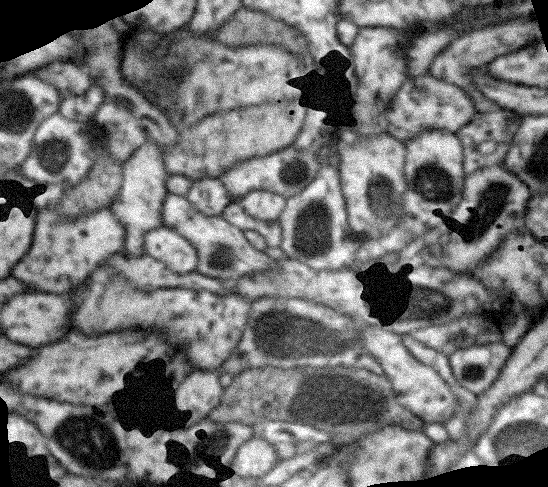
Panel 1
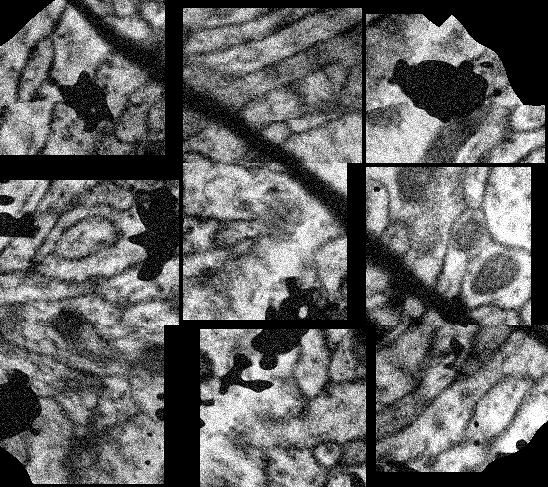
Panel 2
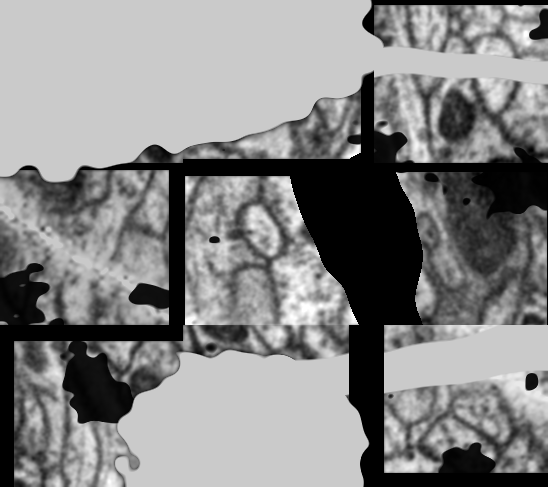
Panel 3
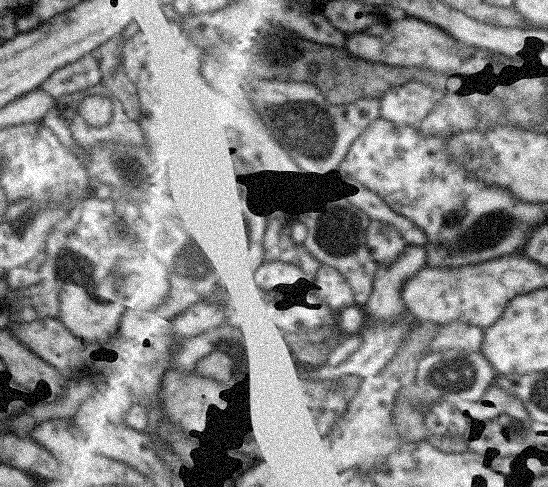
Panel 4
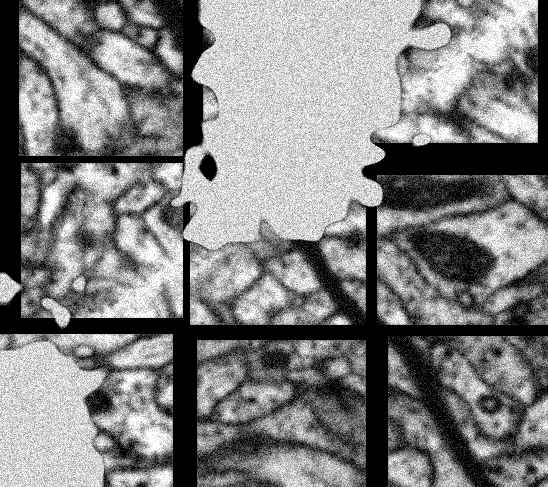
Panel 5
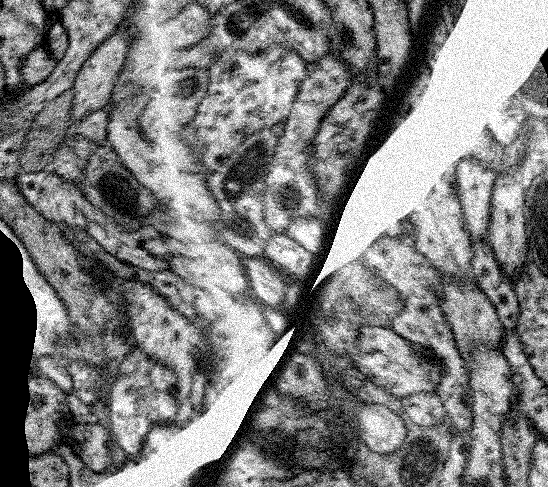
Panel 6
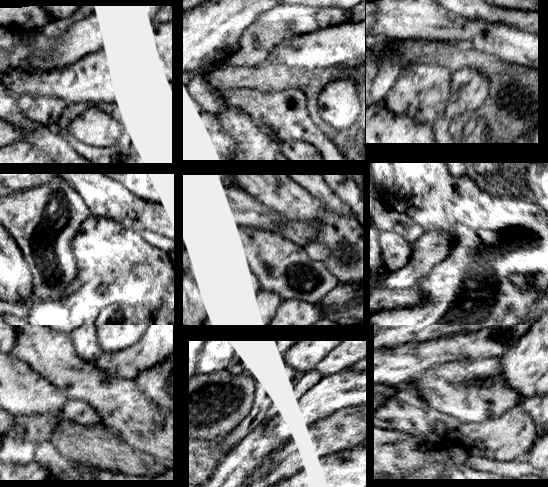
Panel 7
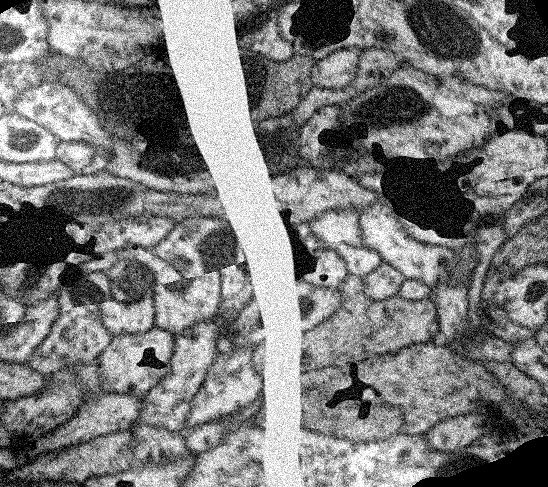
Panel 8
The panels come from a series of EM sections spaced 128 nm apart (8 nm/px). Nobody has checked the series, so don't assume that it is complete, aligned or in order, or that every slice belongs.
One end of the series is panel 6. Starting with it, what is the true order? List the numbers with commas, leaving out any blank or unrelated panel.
6, 7, 2, 4, 1, 8, 3, 5

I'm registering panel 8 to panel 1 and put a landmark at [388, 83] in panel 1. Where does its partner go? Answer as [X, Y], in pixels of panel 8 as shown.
[152, 395]

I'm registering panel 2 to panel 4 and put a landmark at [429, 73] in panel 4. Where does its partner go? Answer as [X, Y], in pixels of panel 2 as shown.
[251, 84]

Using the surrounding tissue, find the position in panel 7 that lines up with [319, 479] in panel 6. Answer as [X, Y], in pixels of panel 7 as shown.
[545, 227]

